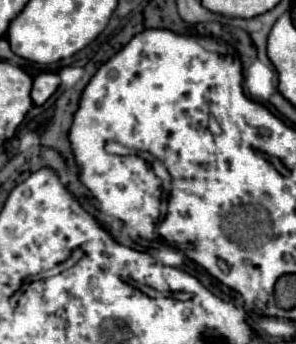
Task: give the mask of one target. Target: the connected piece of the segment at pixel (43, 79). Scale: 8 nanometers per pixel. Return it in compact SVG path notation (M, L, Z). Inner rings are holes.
M41 72L33 78L33 90L31 98L37 106L41 106L59 86L59 76L55 72Z

